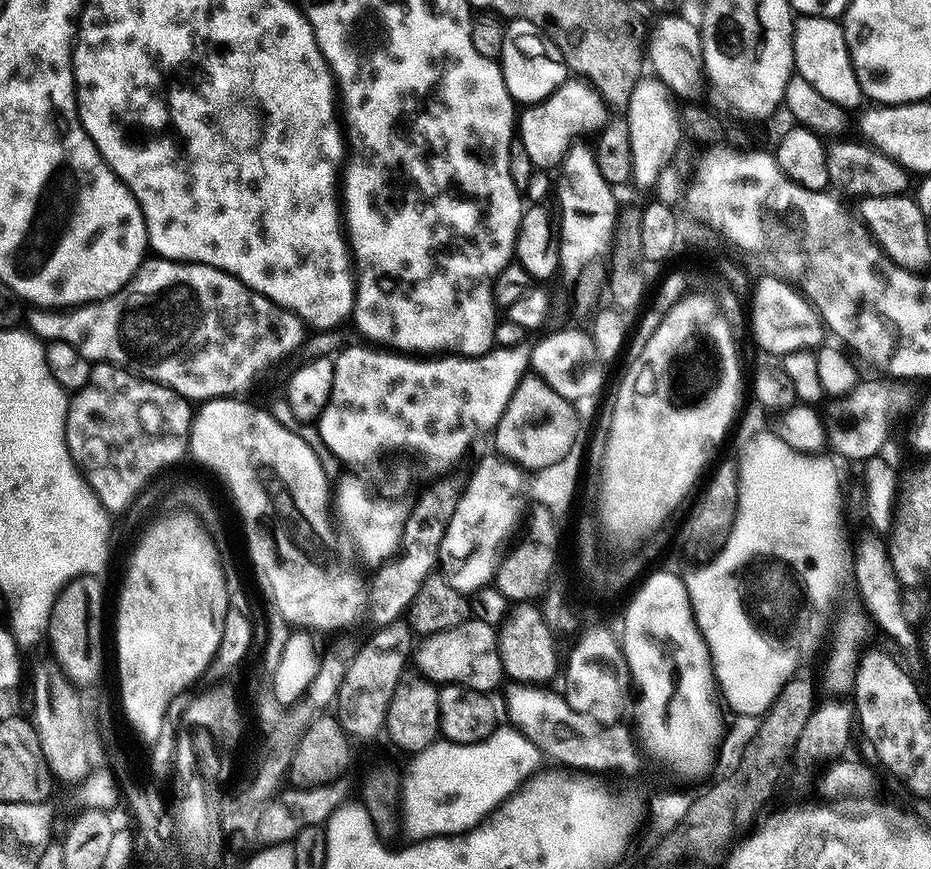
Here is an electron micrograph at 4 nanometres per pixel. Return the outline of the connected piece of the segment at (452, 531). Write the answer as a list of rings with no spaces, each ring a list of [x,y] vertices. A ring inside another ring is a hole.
[[[499,454],[491,455],[482,457],[480,465],[473,470],[472,477],[467,477],[457,509],[454,510],[453,517],[446,526],[445,537],[441,542],[439,575],[444,576],[446,582],[450,582],[450,586],[454,586],[454,590],[465,594],[472,593],[483,584],[493,583],[498,557],[502,552],[500,543],[503,542],[504,536],[511,534],[512,527],[515,526],[516,519],[520,516],[519,496],[526,492],[526,476],[520,465],[512,463],[511,460],[505,460]]]

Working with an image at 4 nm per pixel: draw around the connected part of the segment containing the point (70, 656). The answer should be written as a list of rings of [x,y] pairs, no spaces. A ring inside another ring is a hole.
[[[94,576],[72,580],[58,594],[48,623],[47,643],[52,643],[55,663],[77,686],[92,684],[104,668],[104,592]]]

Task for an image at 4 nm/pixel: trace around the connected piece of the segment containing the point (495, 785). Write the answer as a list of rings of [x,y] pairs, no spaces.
[[[497,726],[490,734],[490,738],[486,738],[477,744],[455,744],[454,742],[440,738],[437,739],[436,743],[431,744],[429,748],[424,748],[421,752],[415,753],[409,760],[412,761],[408,764],[408,773],[406,770],[402,776],[398,812],[402,817],[402,830],[404,826],[405,834],[412,836],[408,838],[411,838],[413,841],[418,841],[426,840],[434,836],[459,836],[460,833],[467,832],[468,829],[473,828],[473,826],[480,823],[480,821],[485,820],[507,796],[512,795],[529,776],[537,771],[537,768],[540,766],[538,764],[540,760],[542,761],[542,753],[540,749],[534,746],[534,742],[530,742],[530,738],[526,738],[517,728]]]

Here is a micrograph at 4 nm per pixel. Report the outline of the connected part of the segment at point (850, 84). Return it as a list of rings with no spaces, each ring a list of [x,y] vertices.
[[[797,15],[792,25],[792,49],[795,75],[806,79],[824,98],[845,110],[858,107],[860,100],[865,99],[846,46],[844,26],[839,19]]]

